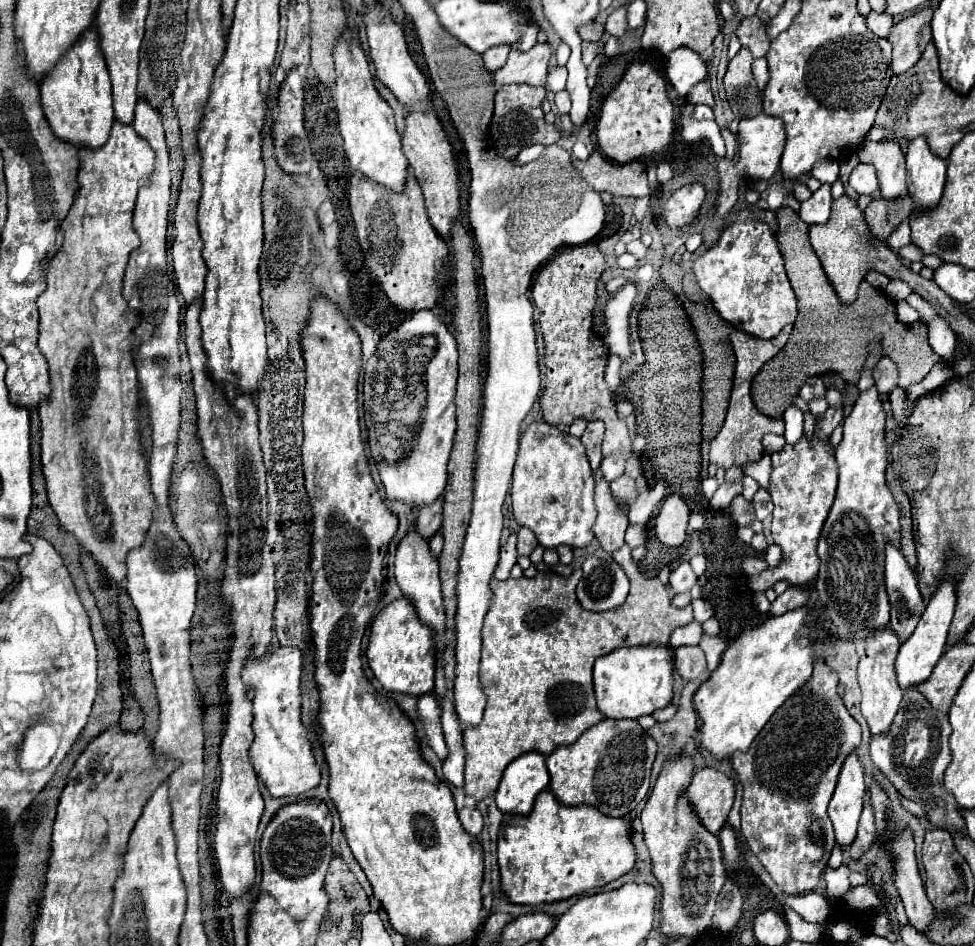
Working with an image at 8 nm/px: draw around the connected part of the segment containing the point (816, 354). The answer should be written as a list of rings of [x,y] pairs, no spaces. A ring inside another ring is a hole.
[[[779,209],[777,211],[779,231],[777,241],[779,249],[785,259],[787,277],[791,281],[791,287],[797,295],[797,319],[793,323],[793,333],[787,341],[787,345],[763,365],[763,369],[755,375],[751,385],[751,397],[757,405],[759,399],[759,411],[763,411],[769,417],[779,417],[783,411],[795,403],[797,391],[807,383],[813,375],[823,375],[827,371],[837,371],[847,383],[857,383],[859,371],[865,363],[865,349],[871,339],[883,339],[885,355],[889,355],[897,367],[899,367],[899,387],[909,387],[911,383],[919,383],[927,377],[931,367],[935,363],[943,363],[937,353],[933,353],[931,345],[917,337],[905,323],[901,323],[895,315],[895,305],[889,301],[883,293],[875,287],[871,287],[867,281],[859,285],[857,299],[849,309],[841,309],[841,303],[837,301],[837,295],[833,293],[833,287],[829,287],[829,281],[825,277],[825,271],[821,269],[821,263],[809,243],[809,225],[805,225],[799,215],[793,209]]]

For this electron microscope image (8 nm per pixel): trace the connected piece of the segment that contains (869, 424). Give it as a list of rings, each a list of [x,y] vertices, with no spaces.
[[[875,387],[863,391],[851,413],[843,421],[843,439],[835,451],[837,467],[839,467],[839,487],[837,497],[831,507],[831,513],[823,525],[819,537],[819,557],[821,569],[815,583],[817,595],[823,603],[823,613],[833,621],[833,631],[839,637],[847,637],[853,641],[869,637],[875,627],[885,627],[889,623],[889,601],[885,593],[883,581],[883,549],[885,541],[891,541],[899,547],[899,511],[897,503],[893,501],[891,491],[885,483],[885,469],[887,469],[887,439],[885,439],[885,409],[879,399]]]

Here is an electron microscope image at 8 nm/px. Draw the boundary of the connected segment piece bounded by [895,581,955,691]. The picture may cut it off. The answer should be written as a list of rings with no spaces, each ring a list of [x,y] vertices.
[[[943,581],[935,593],[935,597],[931,597],[931,601],[927,603],[927,609],[923,611],[919,625],[915,627],[915,631],[911,633],[911,637],[907,641],[901,643],[897,659],[895,659],[895,673],[897,673],[897,681],[899,687],[903,691],[917,687],[919,683],[927,681],[935,663],[939,661],[939,657],[943,655],[945,649],[945,641],[947,641],[947,631],[953,619],[953,609],[955,609],[955,589],[951,581]]]

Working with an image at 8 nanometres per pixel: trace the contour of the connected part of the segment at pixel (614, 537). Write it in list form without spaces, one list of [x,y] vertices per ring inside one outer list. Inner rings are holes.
[[[599,479],[595,483],[595,505],[599,515],[597,515],[593,533],[599,539],[601,547],[607,553],[611,553],[623,545],[623,537],[629,521],[623,507],[615,501],[609,489],[609,483],[605,479]]]

